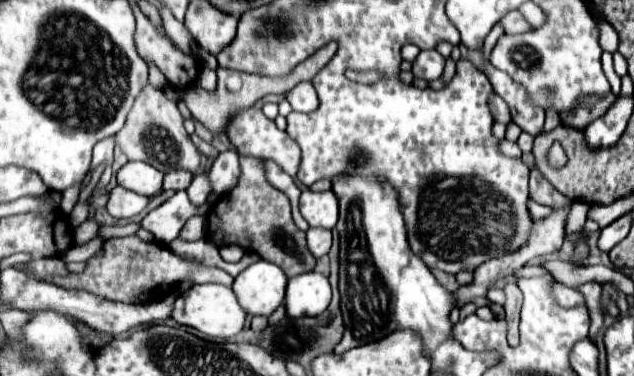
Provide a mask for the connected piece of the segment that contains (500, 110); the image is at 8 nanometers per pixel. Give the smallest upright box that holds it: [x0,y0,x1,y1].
[490,96,510,124]

